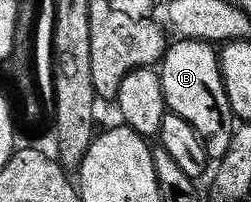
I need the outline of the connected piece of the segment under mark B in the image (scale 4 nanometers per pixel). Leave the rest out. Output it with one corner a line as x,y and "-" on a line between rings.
178,39
176,43
174,48
173,45
166,47
159,61
165,107
196,130
204,143
206,157
220,158
229,148
229,137
235,131
235,117
227,102
218,49
203,40

